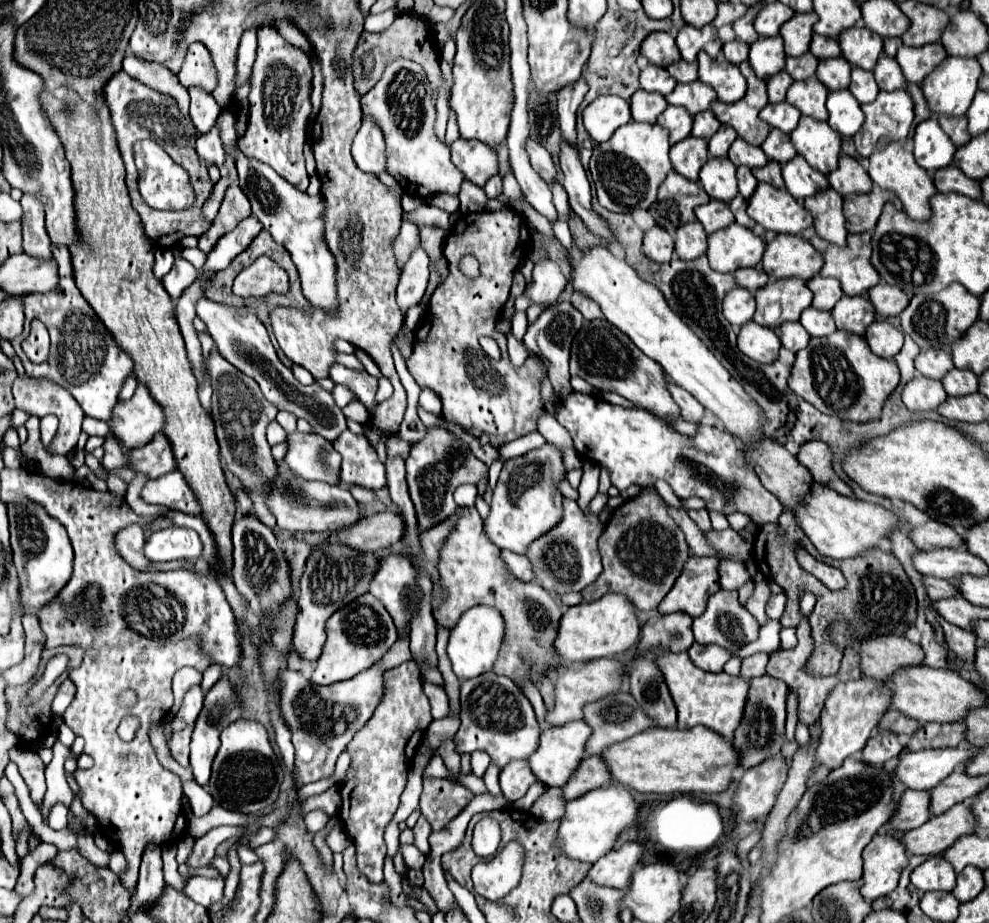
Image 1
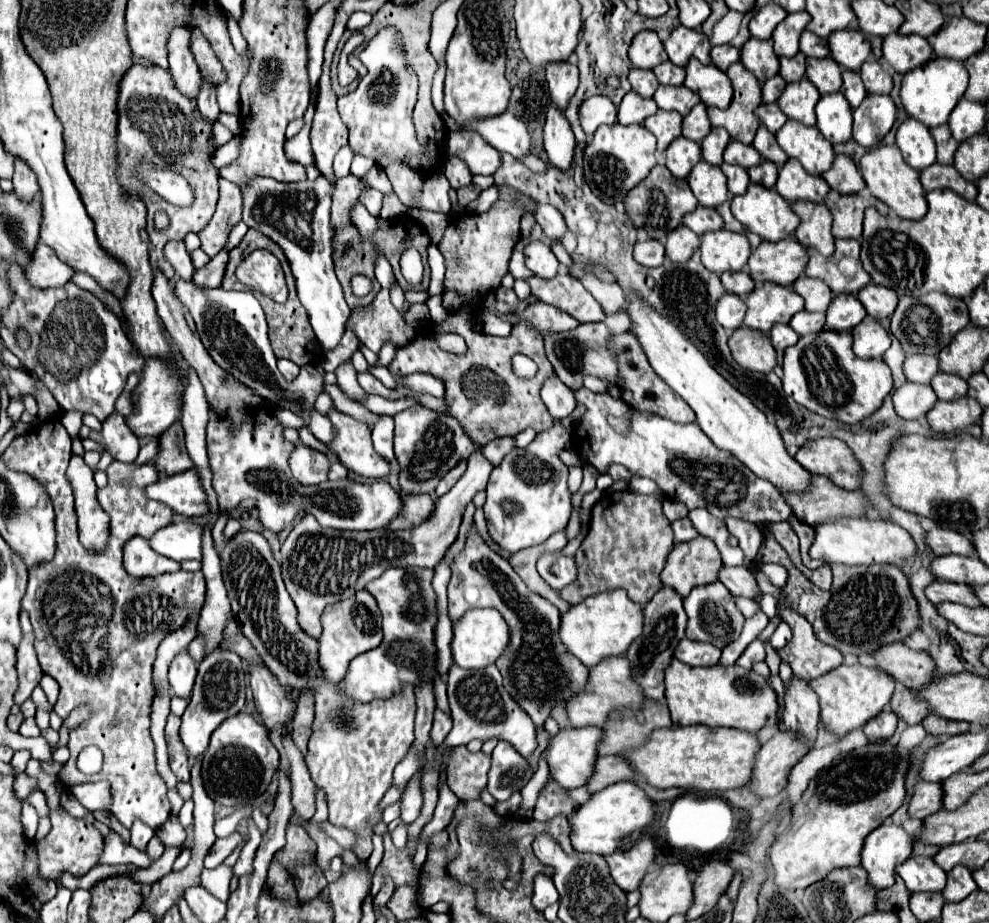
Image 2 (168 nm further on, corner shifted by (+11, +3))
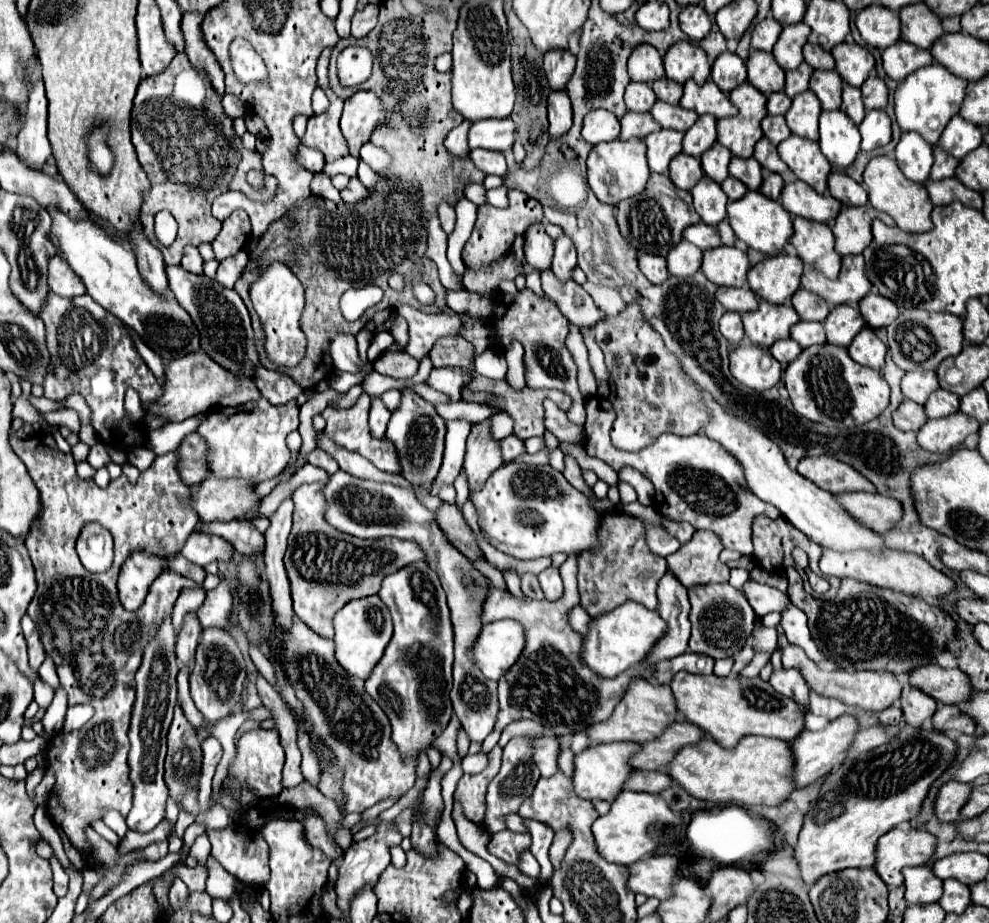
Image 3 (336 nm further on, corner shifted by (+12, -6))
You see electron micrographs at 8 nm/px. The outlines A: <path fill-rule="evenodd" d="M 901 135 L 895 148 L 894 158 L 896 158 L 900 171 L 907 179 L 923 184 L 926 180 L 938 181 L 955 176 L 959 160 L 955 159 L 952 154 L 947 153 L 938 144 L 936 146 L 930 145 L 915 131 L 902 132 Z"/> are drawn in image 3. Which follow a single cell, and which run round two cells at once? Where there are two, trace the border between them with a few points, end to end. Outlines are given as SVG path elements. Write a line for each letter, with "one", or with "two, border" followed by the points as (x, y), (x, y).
A: two, border (933, 146), (933, 161), (929, 170), (929, 179)

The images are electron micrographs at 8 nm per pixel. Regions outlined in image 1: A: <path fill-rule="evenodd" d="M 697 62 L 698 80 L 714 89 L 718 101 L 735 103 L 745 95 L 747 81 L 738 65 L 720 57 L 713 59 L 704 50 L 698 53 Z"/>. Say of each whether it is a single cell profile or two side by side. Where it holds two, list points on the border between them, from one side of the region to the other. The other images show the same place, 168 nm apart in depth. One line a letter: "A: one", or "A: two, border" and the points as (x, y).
A: one

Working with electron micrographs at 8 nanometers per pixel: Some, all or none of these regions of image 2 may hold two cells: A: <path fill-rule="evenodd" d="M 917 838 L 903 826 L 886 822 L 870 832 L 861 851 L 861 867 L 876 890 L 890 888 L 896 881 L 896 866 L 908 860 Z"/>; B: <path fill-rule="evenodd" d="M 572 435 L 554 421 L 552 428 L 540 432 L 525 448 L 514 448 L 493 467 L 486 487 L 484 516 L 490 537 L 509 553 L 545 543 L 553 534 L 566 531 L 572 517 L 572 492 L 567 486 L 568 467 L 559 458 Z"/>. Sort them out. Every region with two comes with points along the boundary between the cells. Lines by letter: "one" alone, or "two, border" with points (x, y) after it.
A: one
B: one

